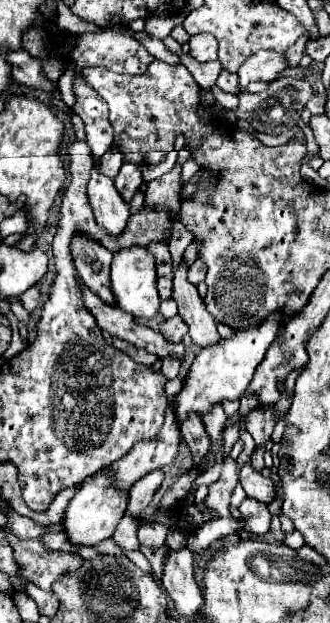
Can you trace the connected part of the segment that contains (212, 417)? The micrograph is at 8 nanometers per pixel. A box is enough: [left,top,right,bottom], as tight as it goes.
[202,405,227,463]

